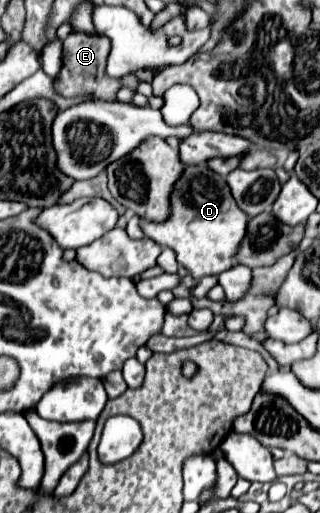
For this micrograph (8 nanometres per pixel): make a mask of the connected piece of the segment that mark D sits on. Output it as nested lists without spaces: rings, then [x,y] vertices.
[[[206,164],[186,166],[170,194],[170,216],[164,222],[140,222],[144,236],[154,240],[162,248],[176,252],[178,264],[182,264],[196,280],[208,274],[220,274],[236,264],[234,254],[244,238],[244,226],[248,216],[238,208],[230,194],[226,178],[212,172]]]

